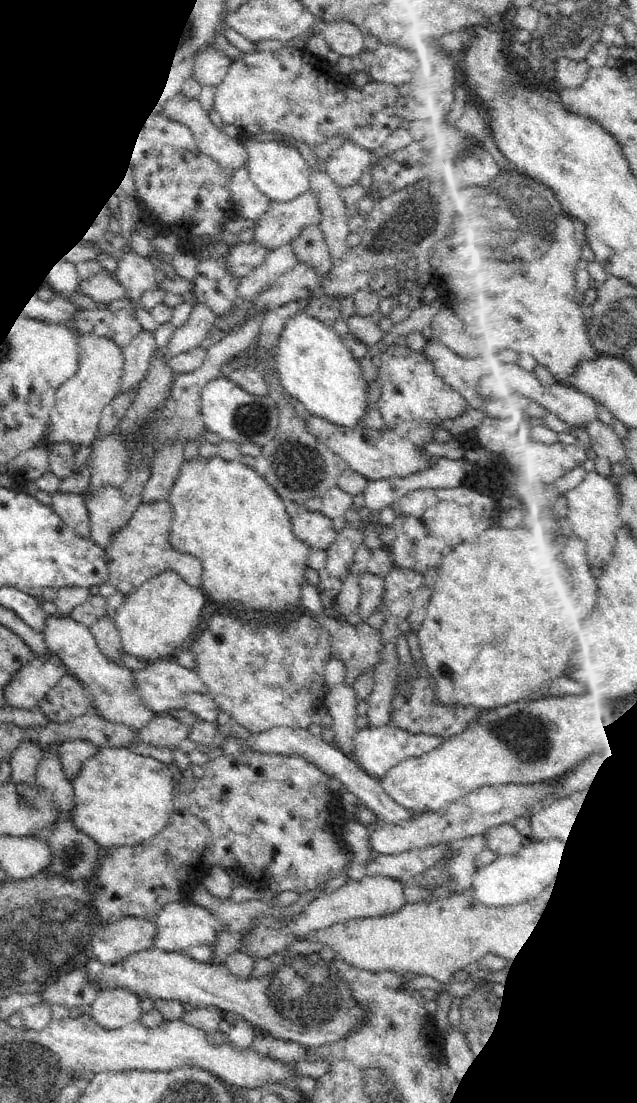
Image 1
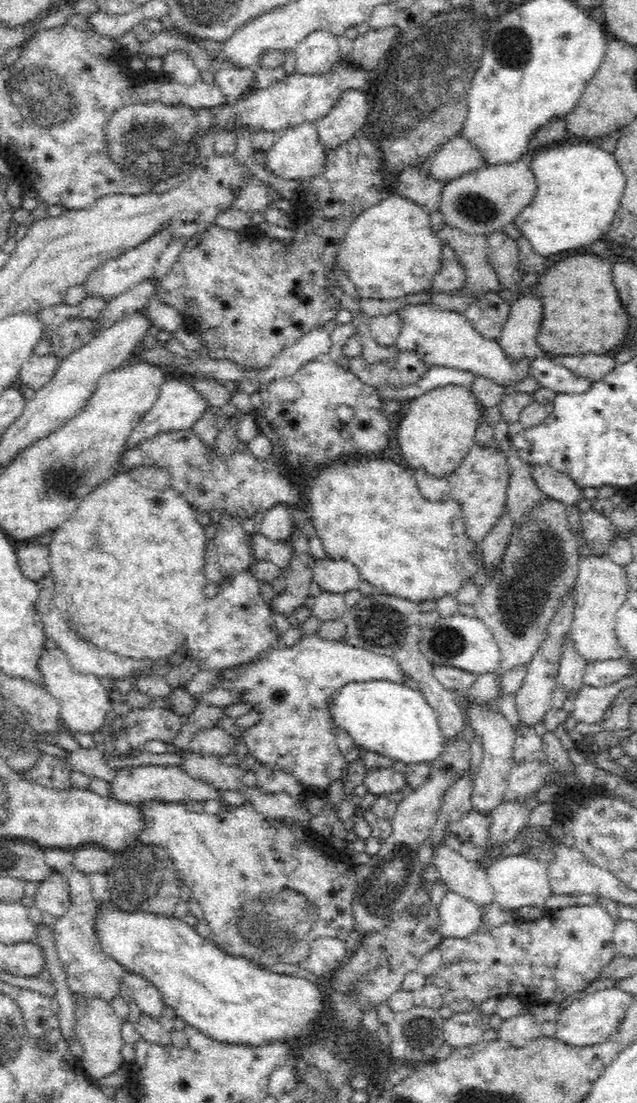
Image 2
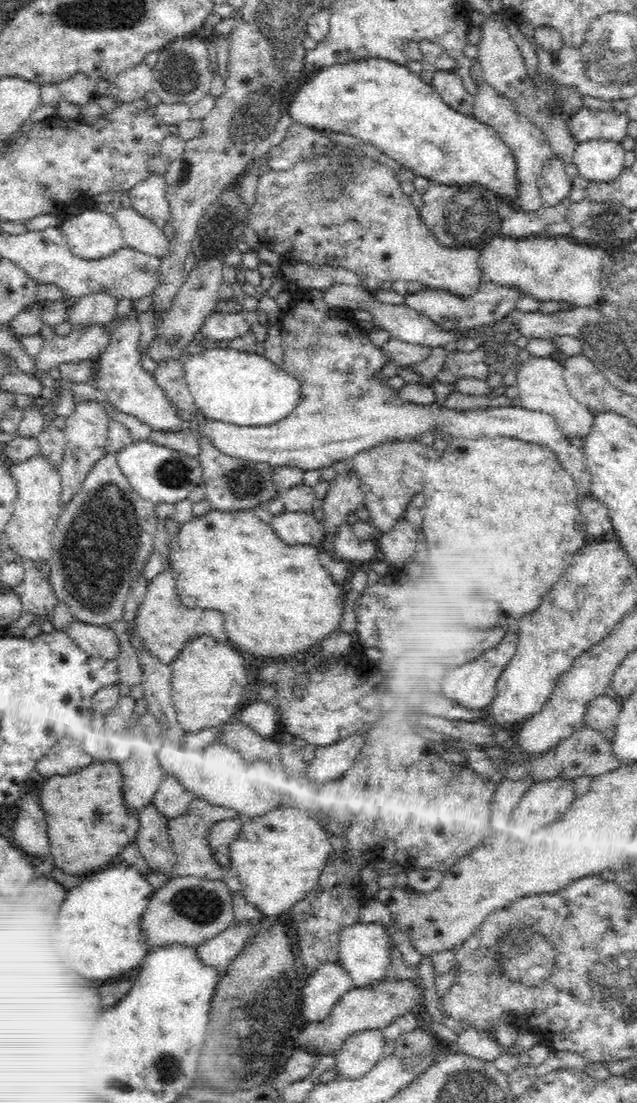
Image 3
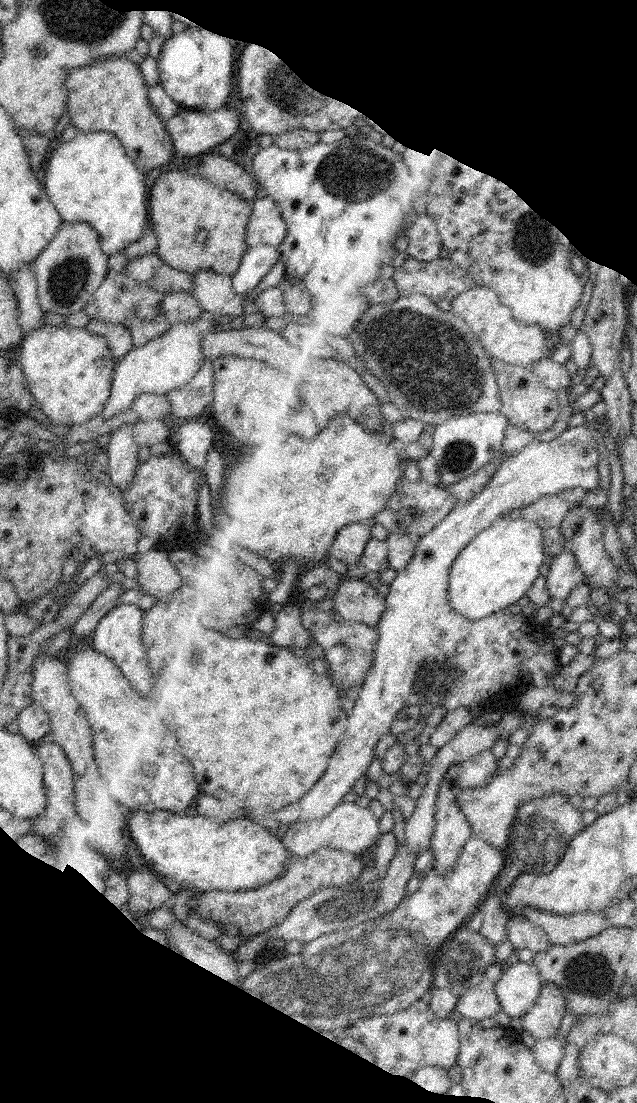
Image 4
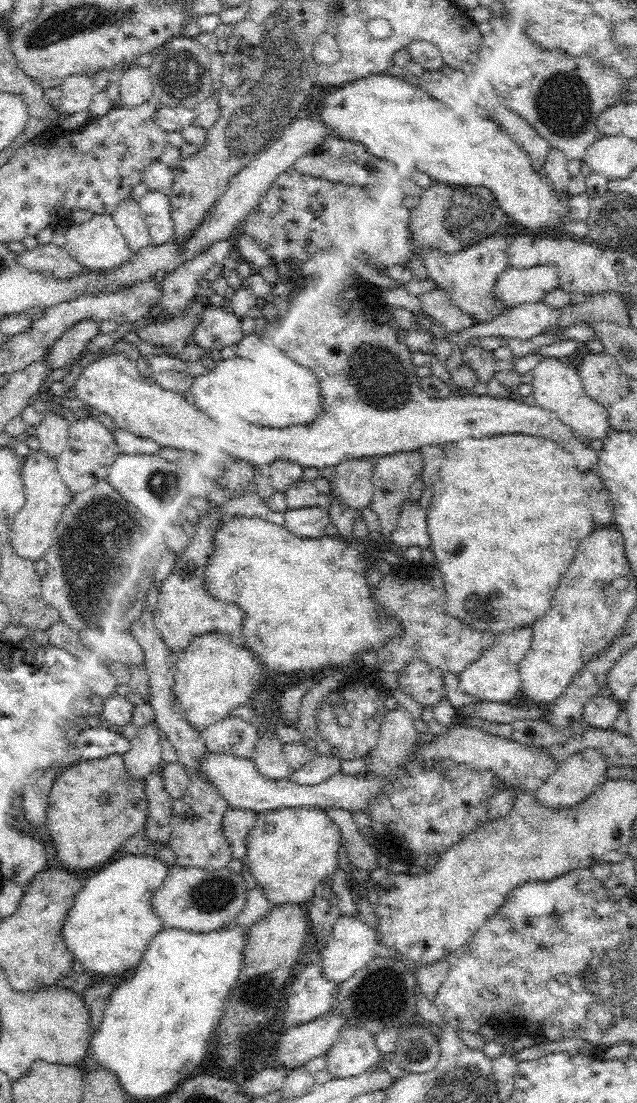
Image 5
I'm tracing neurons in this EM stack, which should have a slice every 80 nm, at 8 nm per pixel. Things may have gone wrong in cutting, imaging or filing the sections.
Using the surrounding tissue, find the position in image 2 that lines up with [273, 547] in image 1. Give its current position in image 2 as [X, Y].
[367, 541]

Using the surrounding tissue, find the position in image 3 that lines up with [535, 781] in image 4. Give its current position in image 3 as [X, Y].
[413, 249]

